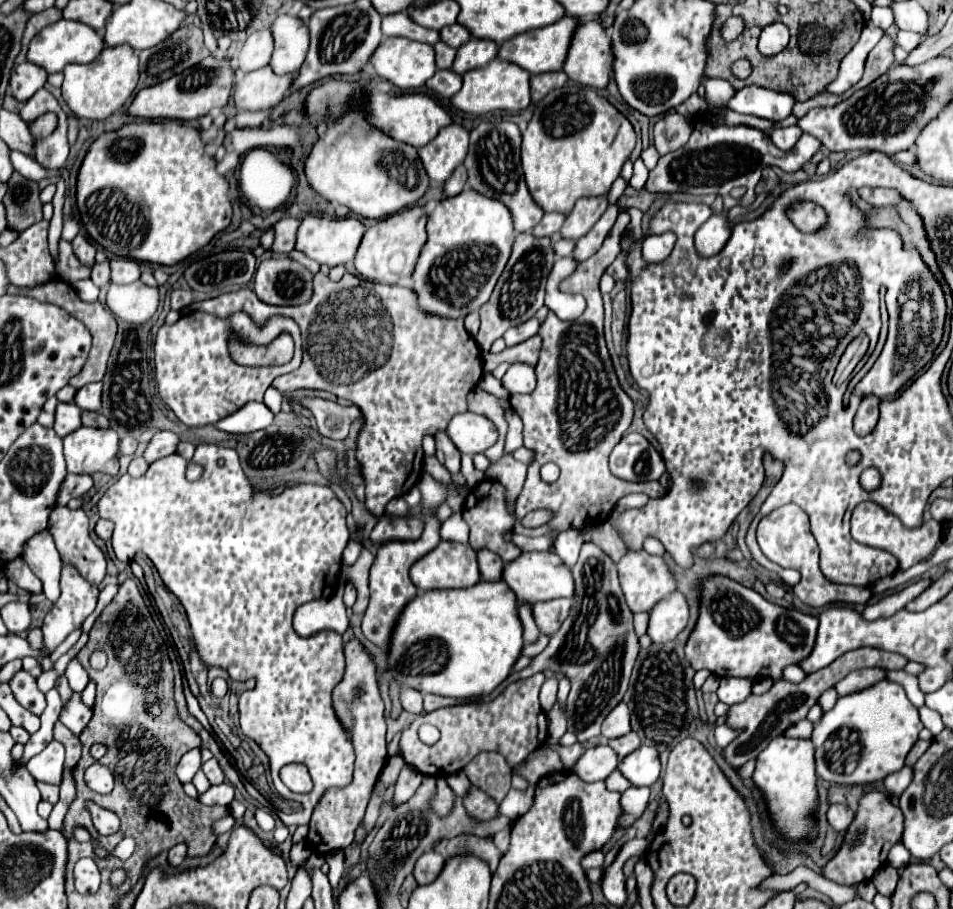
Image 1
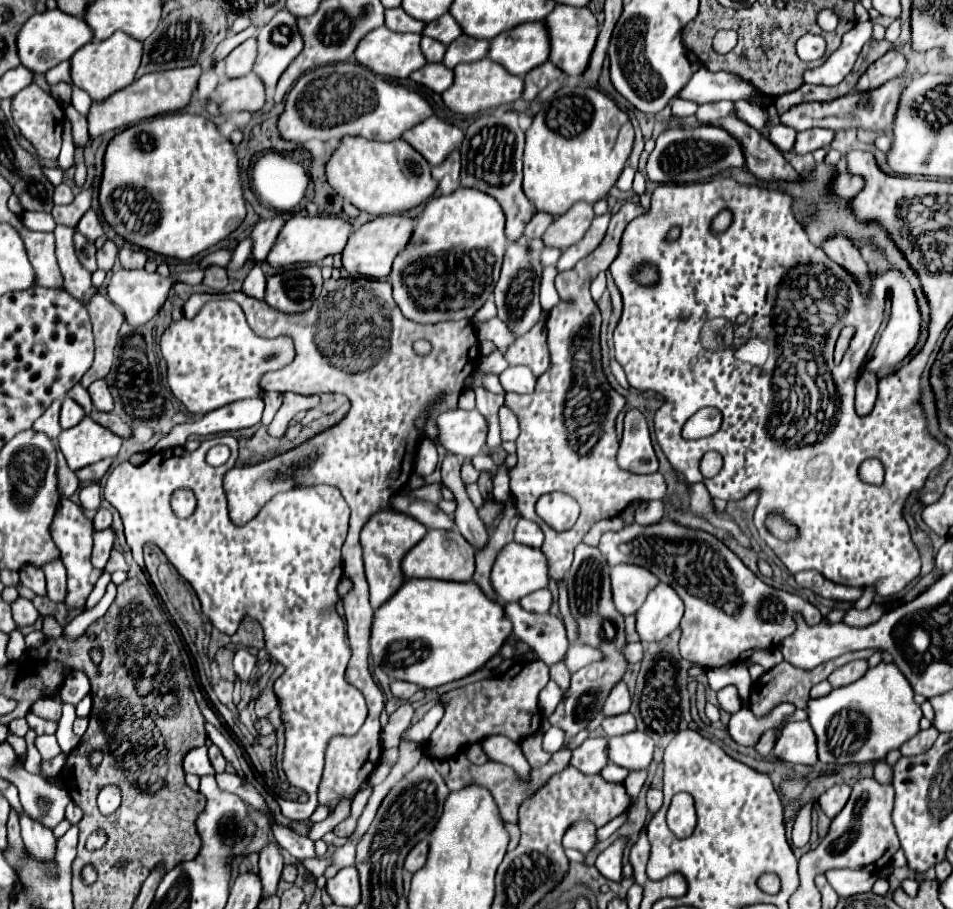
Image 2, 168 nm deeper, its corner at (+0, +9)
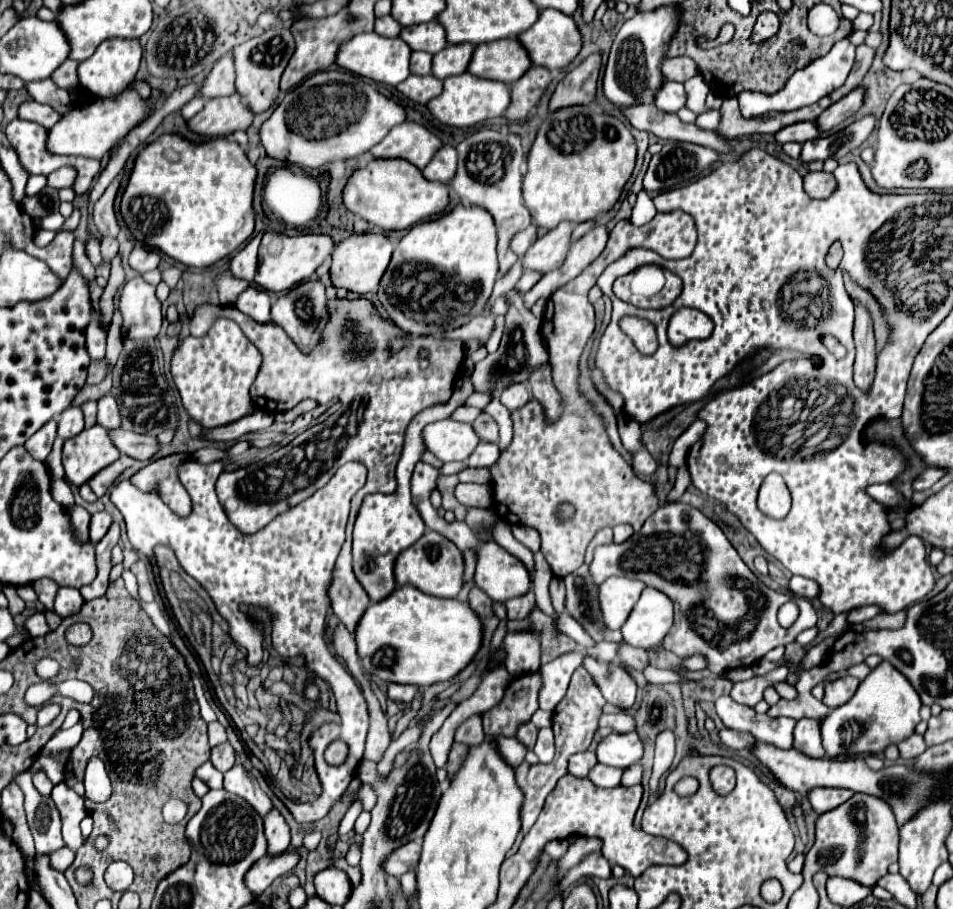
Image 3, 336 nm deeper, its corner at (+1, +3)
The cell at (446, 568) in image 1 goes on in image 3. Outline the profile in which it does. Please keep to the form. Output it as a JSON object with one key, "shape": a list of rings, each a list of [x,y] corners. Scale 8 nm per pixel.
{"shape":[[[427,528],[425,534],[407,550],[403,550],[395,560],[395,582],[399,586],[411,584],[421,592],[437,598],[457,598],[463,588],[463,556],[459,548],[441,536],[439,532]]]}

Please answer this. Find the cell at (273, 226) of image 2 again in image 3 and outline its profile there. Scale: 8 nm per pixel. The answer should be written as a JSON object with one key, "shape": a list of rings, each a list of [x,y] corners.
{"shape":[[[261,234],[253,236],[253,238],[245,244],[245,248],[239,250],[239,252],[231,258],[229,272],[231,272],[235,278],[247,280],[247,282],[253,280],[253,272],[257,272],[257,248],[259,248],[259,242],[261,242]]]}

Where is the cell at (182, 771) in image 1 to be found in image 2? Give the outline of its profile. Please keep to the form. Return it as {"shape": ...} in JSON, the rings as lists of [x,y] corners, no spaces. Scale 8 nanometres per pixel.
{"shape":[[[206,746],[200,748],[192,748],[186,758],[184,758],[184,772],[186,774],[196,774],[196,776],[204,776],[204,774],[214,774],[208,754],[206,754]]]}

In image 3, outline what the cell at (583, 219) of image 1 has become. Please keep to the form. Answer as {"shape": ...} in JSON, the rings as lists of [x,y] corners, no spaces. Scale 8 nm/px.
{"shape":[[[561,222],[557,228],[545,232],[525,254],[523,254],[523,270],[535,270],[547,274],[561,266],[567,256],[571,244],[571,230],[575,224]]]}

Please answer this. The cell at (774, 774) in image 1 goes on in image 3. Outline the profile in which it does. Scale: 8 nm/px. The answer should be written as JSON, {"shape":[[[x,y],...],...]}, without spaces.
{"shape":[[[803,718],[803,720],[797,722],[793,748],[801,750],[801,752],[807,752],[807,756],[813,756],[813,758],[823,758],[825,756],[825,748],[821,744],[821,728],[819,728],[817,720]]]}

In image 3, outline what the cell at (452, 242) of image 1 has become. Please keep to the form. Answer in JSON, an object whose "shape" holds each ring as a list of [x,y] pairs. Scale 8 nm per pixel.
{"shape":[[[457,206],[437,220],[413,226],[393,250],[377,298],[387,316],[407,334],[435,336],[479,316],[497,280],[497,236],[483,208]]]}

